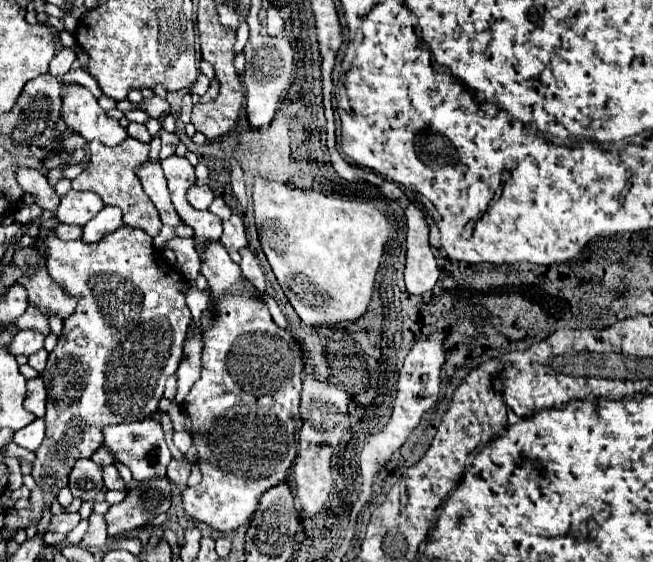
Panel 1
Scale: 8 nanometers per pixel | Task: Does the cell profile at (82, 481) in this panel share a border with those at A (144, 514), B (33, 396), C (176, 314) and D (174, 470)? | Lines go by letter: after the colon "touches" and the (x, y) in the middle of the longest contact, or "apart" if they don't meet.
A: apart
B: apart
C: touches (73, 467)
D: apart

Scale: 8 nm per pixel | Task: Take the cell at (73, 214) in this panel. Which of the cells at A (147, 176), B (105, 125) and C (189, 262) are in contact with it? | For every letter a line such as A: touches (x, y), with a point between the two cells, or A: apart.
A: apart
B: apart
C: apart

